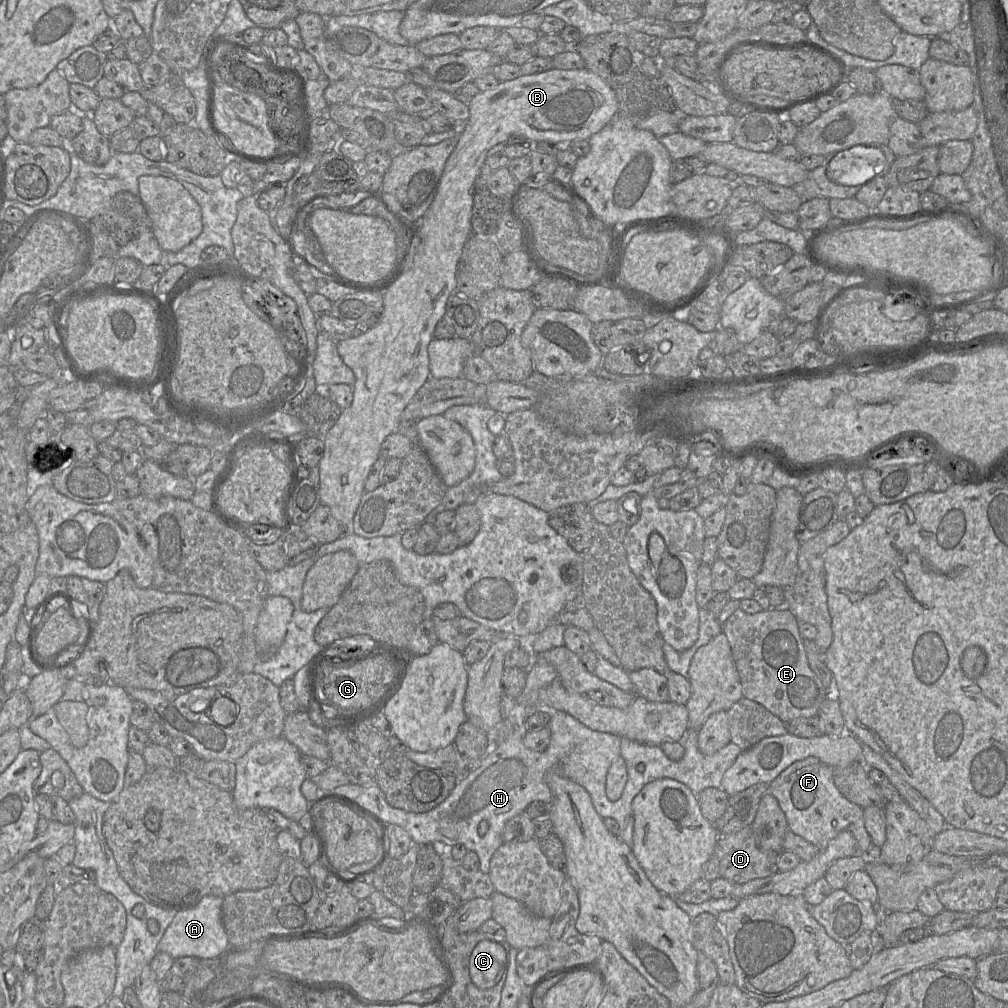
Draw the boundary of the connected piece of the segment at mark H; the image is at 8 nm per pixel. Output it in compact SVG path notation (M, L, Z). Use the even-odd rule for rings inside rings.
M552 711L547 726L551 731L551 738L548 747L544 751L531 750L523 744L522 737L509 735L495 750L490 750L485 755L477 768L464 776L460 776L455 788L441 804L425 813L410 813L390 806L378 785L360 786L349 783L337 787L334 792L353 799L362 807L373 812L383 822L402 827L410 835L414 844L433 844L440 841L449 847L457 844L464 845L468 851L473 851L478 855L479 869L483 873L489 873L491 858L494 852L503 844L502 834L506 823L514 816L523 813L527 806L534 801L540 801L548 805L552 803L553 795L545 781L547 772L552 769L558 769L564 777L585 788L598 815L602 819L612 818L616 820L619 825L617 837L631 848L634 829L632 801L646 784L661 778L674 779L685 784L695 794L699 794L706 788L721 788L724 773L733 765L742 752L739 746L730 742L716 753L704 755L698 747L699 730L688 727L679 741L685 749L685 754L681 760L673 761L664 754L660 746L621 738L611 733L594 731L563 711ZM618 756L622 756L626 763L628 777L621 797L616 801L610 801L605 790L606 776L612 762ZM481 821L488 822L488 830L484 835L478 833L478 826Z

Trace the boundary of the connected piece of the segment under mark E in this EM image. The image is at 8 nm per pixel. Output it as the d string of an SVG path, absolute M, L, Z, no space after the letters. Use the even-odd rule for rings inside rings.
M787 607L762 610L755 614L748 614L738 608L722 624L722 632L729 641L744 698L759 703L784 723L796 718L818 715L828 690L810 668L803 638L799 634L798 619Z

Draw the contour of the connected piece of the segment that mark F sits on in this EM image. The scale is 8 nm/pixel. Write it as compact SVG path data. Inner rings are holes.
M807 757L792 763L769 784L769 792L784 812L788 830L820 850L825 849L829 841L842 831L849 831L854 836L860 854L871 849L872 841L865 828L863 809L840 793L834 783L833 768L818 758Z

